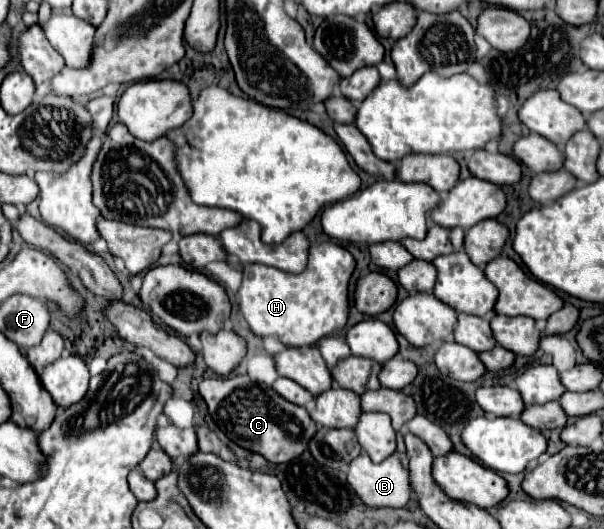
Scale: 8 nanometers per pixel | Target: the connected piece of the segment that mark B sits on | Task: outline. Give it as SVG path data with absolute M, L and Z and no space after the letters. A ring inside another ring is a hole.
M360 454L350 462L348 470L348 484L356 490L356 494L362 498L366 506L374 508L404 508L408 500L414 496L412 484L410 484L410 472L408 472L408 458L404 454L392 454L380 464L374 464L368 454Z

